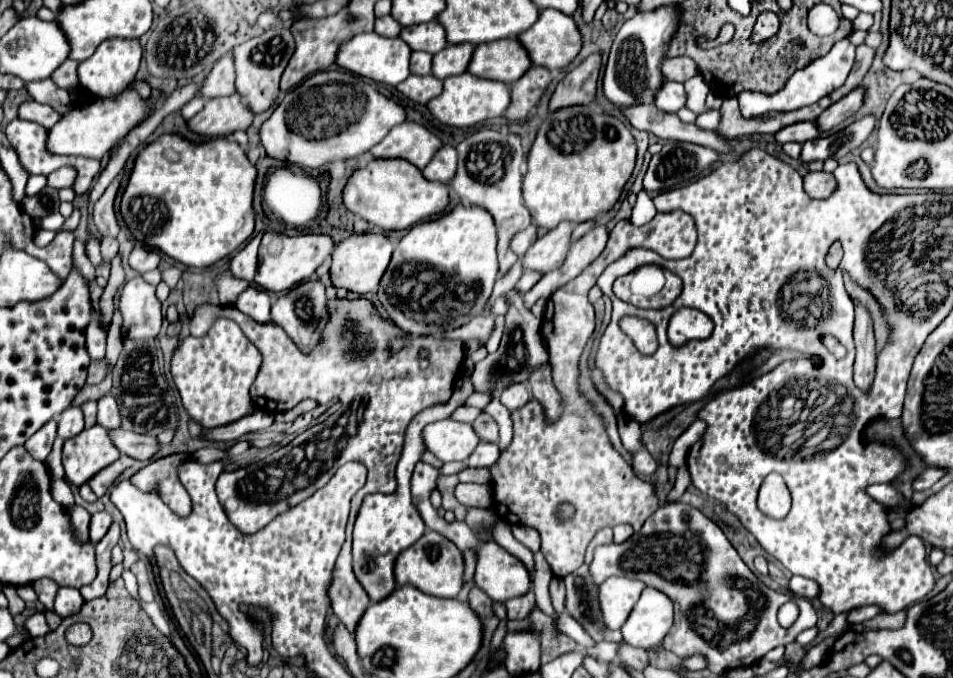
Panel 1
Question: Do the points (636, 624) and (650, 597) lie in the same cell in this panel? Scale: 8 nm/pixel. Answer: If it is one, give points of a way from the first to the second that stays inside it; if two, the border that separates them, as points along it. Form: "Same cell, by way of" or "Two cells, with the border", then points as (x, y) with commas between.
Same cell, by way of (652, 613)

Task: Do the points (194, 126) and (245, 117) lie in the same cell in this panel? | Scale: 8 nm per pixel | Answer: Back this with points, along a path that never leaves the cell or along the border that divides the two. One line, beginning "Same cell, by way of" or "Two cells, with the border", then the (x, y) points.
Same cell, by way of (210, 119)

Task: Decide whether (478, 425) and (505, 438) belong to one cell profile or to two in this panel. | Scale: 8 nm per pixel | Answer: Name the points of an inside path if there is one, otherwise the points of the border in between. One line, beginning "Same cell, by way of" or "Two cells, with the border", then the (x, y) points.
Two cells, with the border (483, 411), (486, 412), (486, 414), (492, 416), (492, 418), (494, 418), (494, 420), (498, 423), (500, 438), (497, 443)

